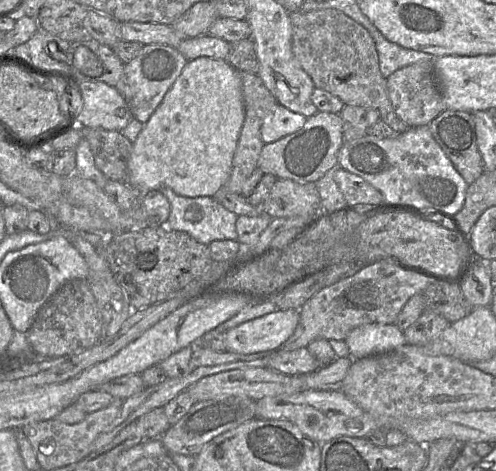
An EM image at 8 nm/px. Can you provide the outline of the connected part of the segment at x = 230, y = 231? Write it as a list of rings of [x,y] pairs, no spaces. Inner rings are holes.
[[[166,187],[161,188],[160,191],[170,203],[170,215],[166,222],[167,228],[185,232],[205,245],[209,245],[215,240],[237,240],[236,220],[238,216],[224,208],[214,197],[184,197]]]

